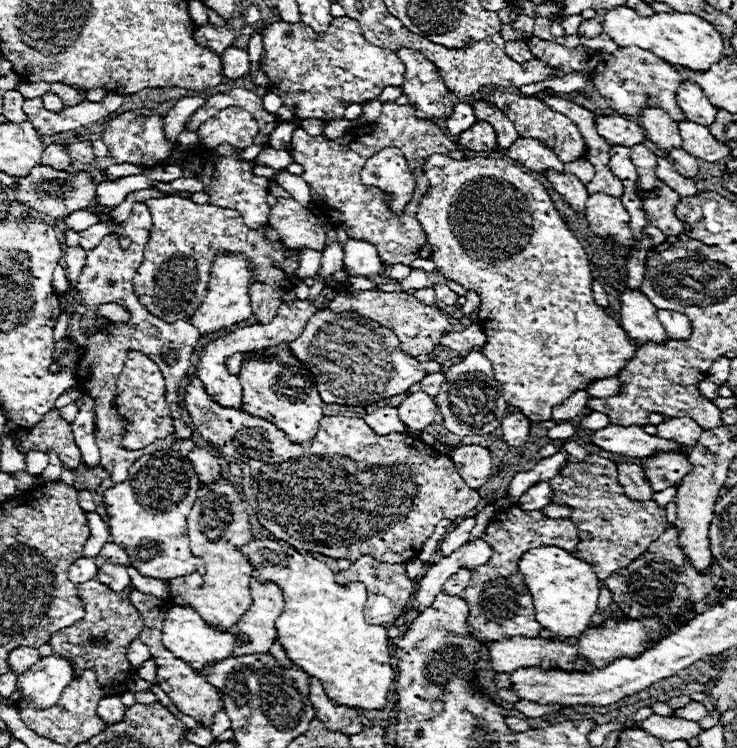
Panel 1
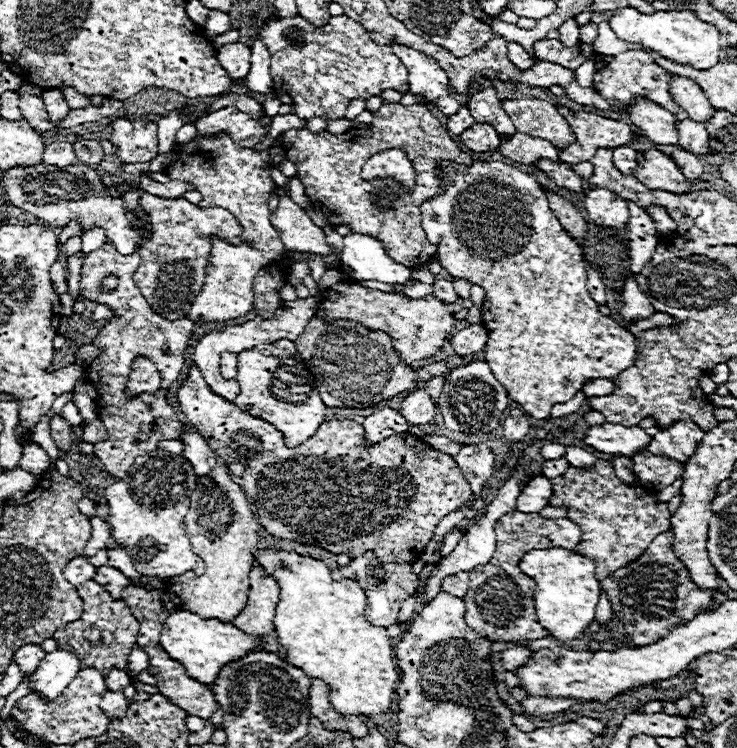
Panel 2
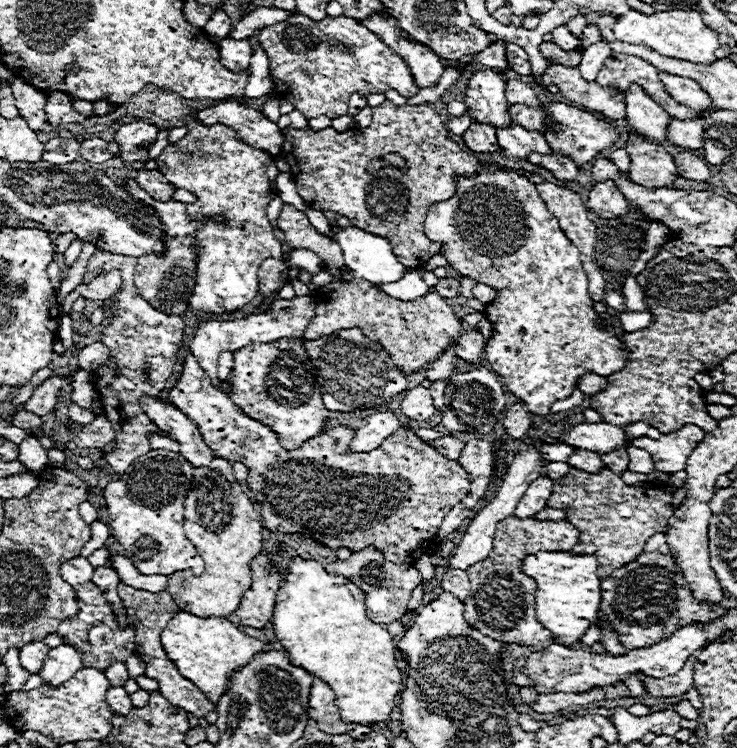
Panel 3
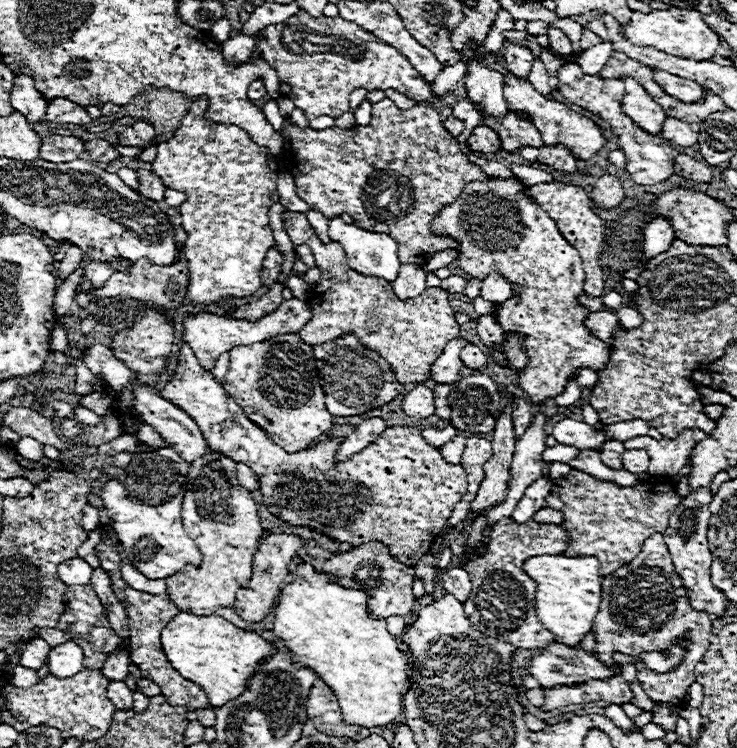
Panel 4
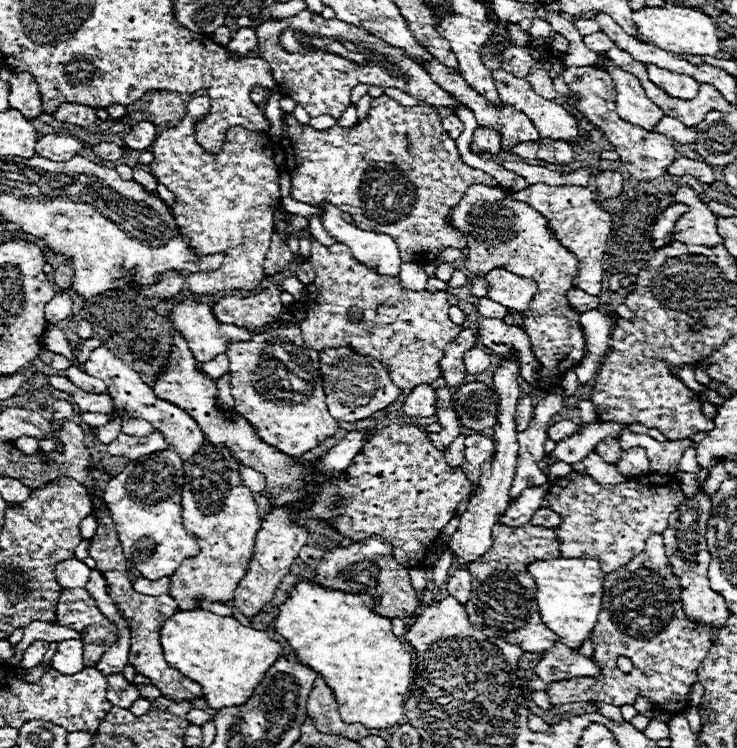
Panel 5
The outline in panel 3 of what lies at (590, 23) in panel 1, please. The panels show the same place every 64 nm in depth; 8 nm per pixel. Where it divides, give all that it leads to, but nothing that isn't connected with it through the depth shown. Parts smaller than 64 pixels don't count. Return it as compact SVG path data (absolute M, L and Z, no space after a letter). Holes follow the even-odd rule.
M588 24L588 26L584 28L584 32L582 32L580 46L582 46L582 48L588 48L590 44L596 44L598 40L600 40L600 32L598 32L598 28L596 28L594 24Z

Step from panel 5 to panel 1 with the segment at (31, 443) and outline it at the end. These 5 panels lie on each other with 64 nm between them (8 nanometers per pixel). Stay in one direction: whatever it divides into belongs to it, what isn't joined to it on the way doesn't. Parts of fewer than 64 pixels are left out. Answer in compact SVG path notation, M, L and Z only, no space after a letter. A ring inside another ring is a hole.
M30 450L24 458L26 462L26 472L32 472L32 474L42 474L42 470L48 466L48 454L46 452L36 452L36 450Z

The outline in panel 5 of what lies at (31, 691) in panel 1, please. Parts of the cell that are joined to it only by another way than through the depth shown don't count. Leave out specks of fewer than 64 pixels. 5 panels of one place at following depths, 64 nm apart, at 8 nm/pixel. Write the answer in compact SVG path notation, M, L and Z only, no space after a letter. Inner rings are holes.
M62 640L58 642L56 654L50 662L54 670L60 674L76 674L84 668L84 644L80 640Z

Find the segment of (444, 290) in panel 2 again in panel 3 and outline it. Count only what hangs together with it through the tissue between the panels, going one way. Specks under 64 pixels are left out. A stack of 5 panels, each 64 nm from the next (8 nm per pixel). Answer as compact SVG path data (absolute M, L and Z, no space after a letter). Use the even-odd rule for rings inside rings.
M442 278L438 284L436 284L436 290L440 290L444 296L448 298L456 298L460 292L458 292L458 286L460 286L460 280L458 278Z

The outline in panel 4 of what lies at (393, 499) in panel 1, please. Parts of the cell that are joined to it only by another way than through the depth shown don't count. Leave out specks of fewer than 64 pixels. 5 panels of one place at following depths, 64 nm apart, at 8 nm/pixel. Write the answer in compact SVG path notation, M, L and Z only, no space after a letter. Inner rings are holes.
M184 342L180 344L180 360L176 364L176 370L168 384L160 390L160 396L164 396L164 400L172 400L172 404L176 404L178 408L184 408L184 412L188 412L188 416L192 416L192 420L200 424L208 448L214 446L214 452L224 452L224 456L232 456L232 460L248 464L260 476L262 502L268 504L272 516L292 526L312 526L326 532L330 538L338 542L350 542L352 546L366 544L368 540L380 540L390 548L394 560L408 566L416 566L418 560L428 554L434 538L442 532L456 502L468 492L464 468L460 464L444 462L442 454L434 446L430 446L422 438L420 430L414 426L392 426L384 430L374 444L370 444L344 464L334 462L334 452L344 438L320 442L312 448L306 448L304 452L284 452L280 446L268 440L262 428L258 428L256 424L252 424L252 420L244 416L244 410L236 406L230 396L226 396L222 384L216 382L212 374L198 364L194 352Z

